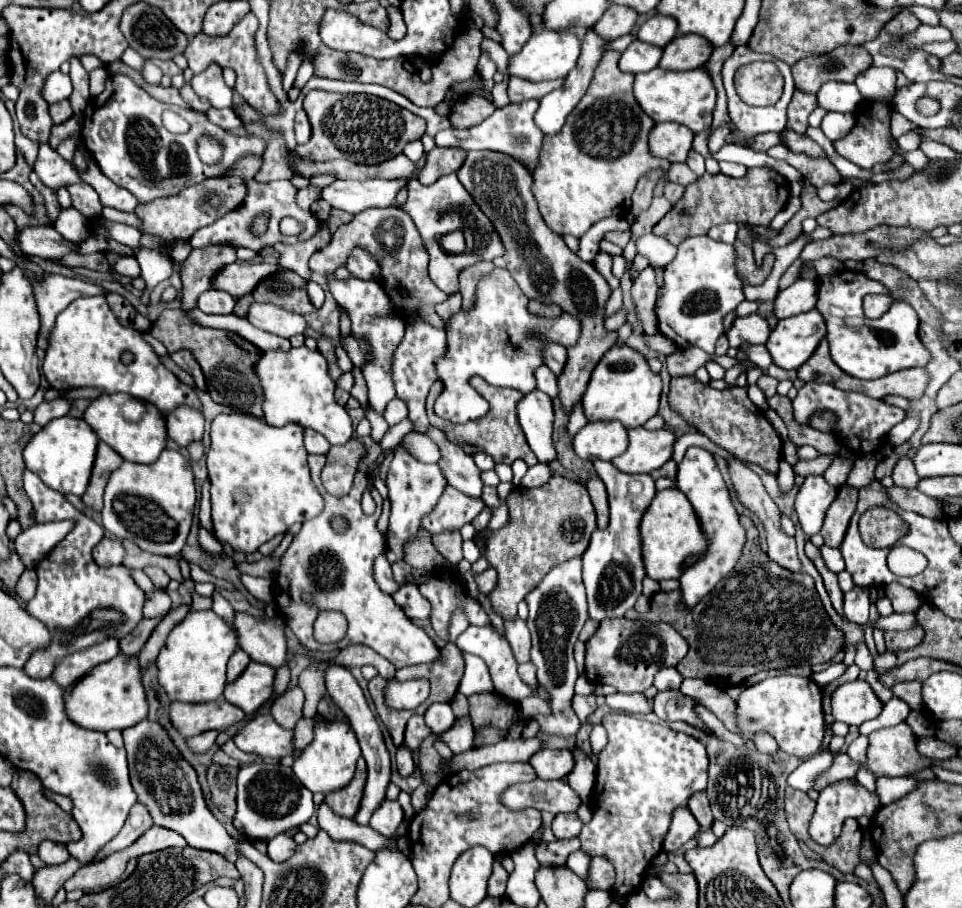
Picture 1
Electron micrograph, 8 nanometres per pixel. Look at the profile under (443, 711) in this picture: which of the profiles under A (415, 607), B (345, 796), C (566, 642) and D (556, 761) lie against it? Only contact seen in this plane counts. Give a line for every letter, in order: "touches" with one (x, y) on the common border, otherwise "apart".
A: apart
B: apart
C: apart
D: apart

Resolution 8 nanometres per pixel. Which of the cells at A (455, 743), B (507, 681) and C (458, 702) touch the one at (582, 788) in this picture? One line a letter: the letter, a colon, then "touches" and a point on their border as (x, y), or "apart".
A: apart
B: apart
C: apart

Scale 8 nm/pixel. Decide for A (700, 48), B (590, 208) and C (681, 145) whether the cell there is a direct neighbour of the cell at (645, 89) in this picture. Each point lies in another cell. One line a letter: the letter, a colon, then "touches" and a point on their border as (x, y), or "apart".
A: touches (679, 70)
B: touches (639, 103)
C: touches (678, 123)

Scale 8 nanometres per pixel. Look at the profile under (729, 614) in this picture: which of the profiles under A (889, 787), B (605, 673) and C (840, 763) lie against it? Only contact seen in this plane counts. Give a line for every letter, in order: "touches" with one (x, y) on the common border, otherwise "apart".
A: apart
B: touches (670, 625)
C: apart

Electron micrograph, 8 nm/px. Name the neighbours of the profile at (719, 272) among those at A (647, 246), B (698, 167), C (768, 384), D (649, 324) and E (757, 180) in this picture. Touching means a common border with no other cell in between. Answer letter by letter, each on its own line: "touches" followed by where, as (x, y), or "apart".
A: touches (674, 256)
B: apart
C: apart
D: touches (656, 321)
E: touches (691, 236)

